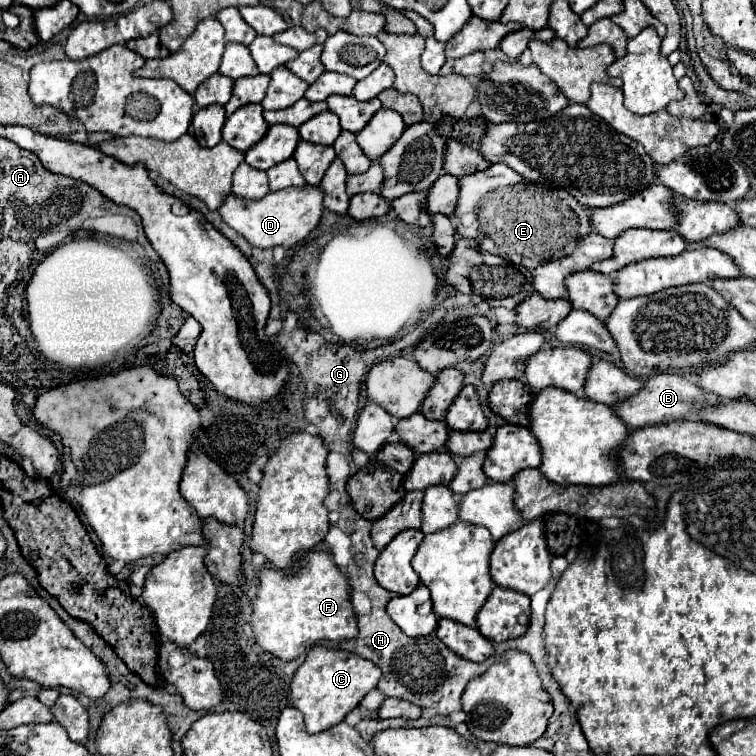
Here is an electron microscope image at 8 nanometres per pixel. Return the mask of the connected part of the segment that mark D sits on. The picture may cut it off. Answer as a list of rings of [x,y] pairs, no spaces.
[[[306,186],[306,188],[286,188],[278,192],[268,192],[268,196],[260,200],[246,200],[246,198],[236,198],[236,194],[228,194],[220,204],[218,214],[230,228],[242,234],[256,248],[274,248],[274,246],[290,248],[316,228],[322,210],[324,204],[320,188]]]

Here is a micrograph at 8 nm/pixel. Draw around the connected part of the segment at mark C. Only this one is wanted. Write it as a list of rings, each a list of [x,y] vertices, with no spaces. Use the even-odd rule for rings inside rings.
[[[314,646],[306,654],[304,664],[296,670],[290,686],[290,704],[304,714],[304,724],[310,734],[324,732],[344,720],[360,700],[376,688],[382,672],[370,660],[356,656],[348,650],[332,650],[326,646]]]

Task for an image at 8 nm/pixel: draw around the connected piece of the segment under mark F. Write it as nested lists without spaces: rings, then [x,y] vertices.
[[[312,550],[304,556],[300,562],[300,568],[296,574],[288,576],[284,570],[276,568],[262,568],[258,572],[258,594],[252,602],[252,618],[250,626],[256,638],[256,644],[270,652],[272,656],[290,662],[296,656],[304,654],[310,646],[314,646],[320,640],[330,640],[330,642],[342,642],[342,640],[352,640],[356,636],[356,614],[350,604],[350,582],[348,578],[338,570],[334,564],[332,556],[328,552],[318,552]]]

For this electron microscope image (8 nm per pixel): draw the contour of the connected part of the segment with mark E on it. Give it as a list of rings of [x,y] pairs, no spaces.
[[[492,164],[484,172],[462,176],[458,184],[460,184],[460,196],[458,196],[456,210],[450,216],[452,224],[456,226],[458,238],[472,238],[478,242],[482,252],[496,254],[528,270],[536,268],[538,264],[546,264],[548,260],[560,260],[564,256],[570,256],[580,236],[592,232],[588,210],[582,204],[578,204],[574,196],[570,196],[560,188],[544,188],[532,184],[524,180],[520,174],[516,174],[512,168],[508,168],[506,164]]]

